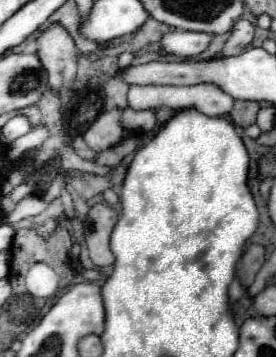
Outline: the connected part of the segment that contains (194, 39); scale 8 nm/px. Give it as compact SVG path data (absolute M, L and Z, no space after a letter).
M171 31L167 35L163 35L161 39L161 47L181 59L187 57L197 57L201 55L211 43L211 35L209 33L195 33L195 31Z

